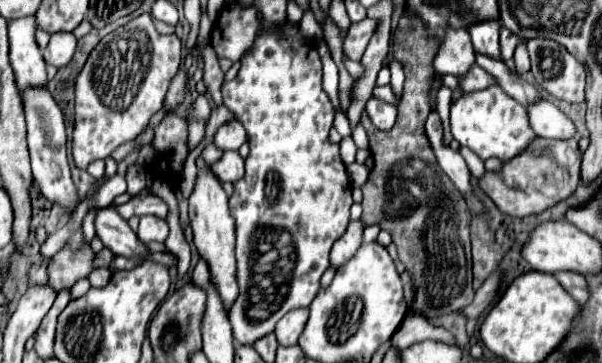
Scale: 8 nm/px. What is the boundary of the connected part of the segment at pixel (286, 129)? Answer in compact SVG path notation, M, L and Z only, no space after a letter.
M284 21L278 27L272 29L260 29L256 33L254 45L244 53L244 57L240 59L240 71L236 75L236 79L228 81L222 85L222 97L224 97L224 105L236 115L236 119L244 125L244 129L248 131L248 143L250 143L250 155L246 157L246 175L234 183L234 193L230 195L230 213L236 221L236 259L238 259L238 285L240 285L240 295L232 305L230 310L230 324L234 331L234 339L242 345L252 345L258 339L272 333L276 323L292 309L300 309L300 307L308 307L314 299L314 295L318 295L320 289L320 277L322 273L328 269L328 253L332 249L332 243L346 231L348 223L350 223L350 205L352 205L352 193L350 193L350 183L348 183L348 173L346 173L346 165L340 159L340 151L338 145L332 145L328 141L328 131L332 127L334 121L334 105L330 103L326 91L322 89L322 63L318 57L316 47L310 43L310 39L304 37L304 33L300 31L300 23L292 23L292 21Z

